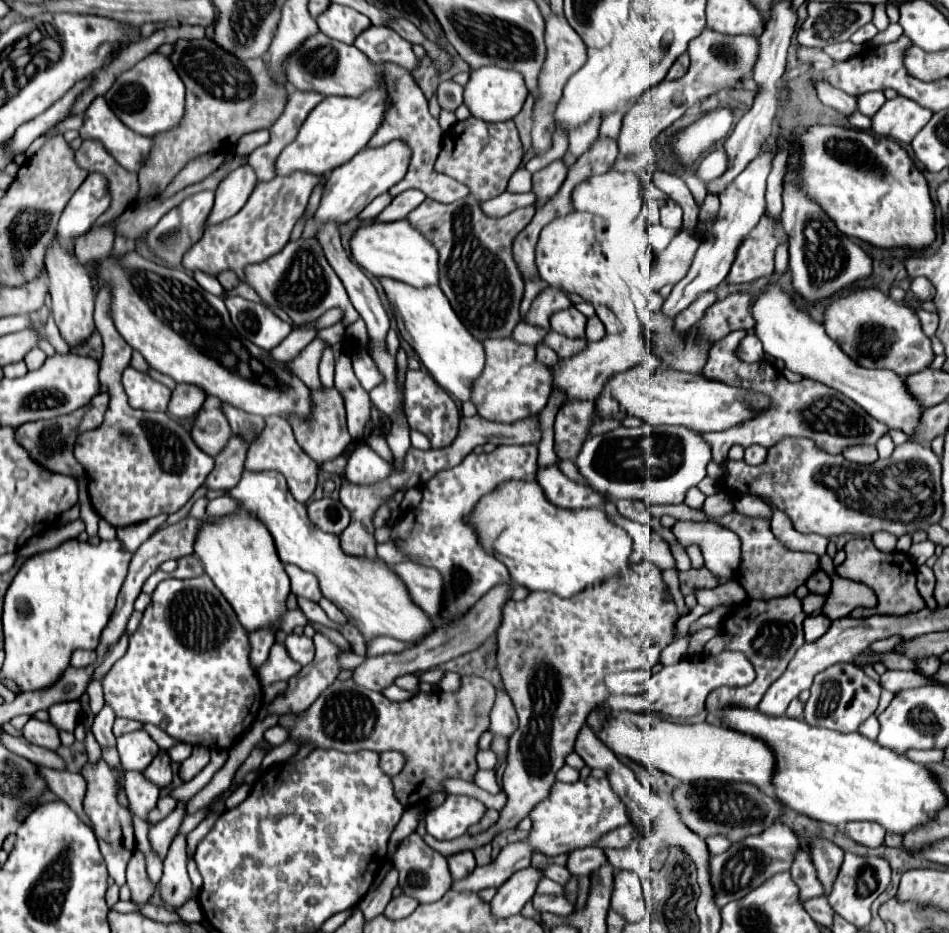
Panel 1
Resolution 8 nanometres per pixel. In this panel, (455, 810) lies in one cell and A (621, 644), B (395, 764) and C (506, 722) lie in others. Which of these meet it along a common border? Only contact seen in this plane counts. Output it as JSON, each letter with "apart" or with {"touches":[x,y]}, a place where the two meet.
{"A":{"touches":[445,840]},"B":"apart","C":"apart"}

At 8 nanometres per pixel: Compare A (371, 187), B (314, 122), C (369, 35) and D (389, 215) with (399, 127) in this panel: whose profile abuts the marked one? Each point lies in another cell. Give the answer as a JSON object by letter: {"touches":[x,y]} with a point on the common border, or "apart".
{"A":{"touches":[408,162]},"B":{"touches":[382,114]},"C":{"touches":[397,63]},"D":{"touches":[412,188]}}

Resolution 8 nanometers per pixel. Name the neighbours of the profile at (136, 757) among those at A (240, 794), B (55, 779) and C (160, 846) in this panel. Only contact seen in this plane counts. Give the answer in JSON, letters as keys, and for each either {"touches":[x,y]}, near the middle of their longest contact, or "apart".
{"A":"apart","B":"apart","C":"apart"}

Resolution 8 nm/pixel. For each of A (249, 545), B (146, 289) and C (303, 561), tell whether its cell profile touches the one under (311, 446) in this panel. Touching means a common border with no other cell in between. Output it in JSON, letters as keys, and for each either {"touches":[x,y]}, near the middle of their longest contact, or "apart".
{"A":"apart","B":{"touches":[311,410]},"C":"apart"}

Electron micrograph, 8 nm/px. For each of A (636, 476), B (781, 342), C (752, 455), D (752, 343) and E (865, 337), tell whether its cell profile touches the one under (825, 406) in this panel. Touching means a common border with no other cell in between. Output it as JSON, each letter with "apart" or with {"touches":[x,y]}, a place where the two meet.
{"A":{"touches":[706,443]},"B":{"touches":[850,399]},"C":{"touches":[757,443]},"D":{"touches":[745,359]},"E":"apart"}

